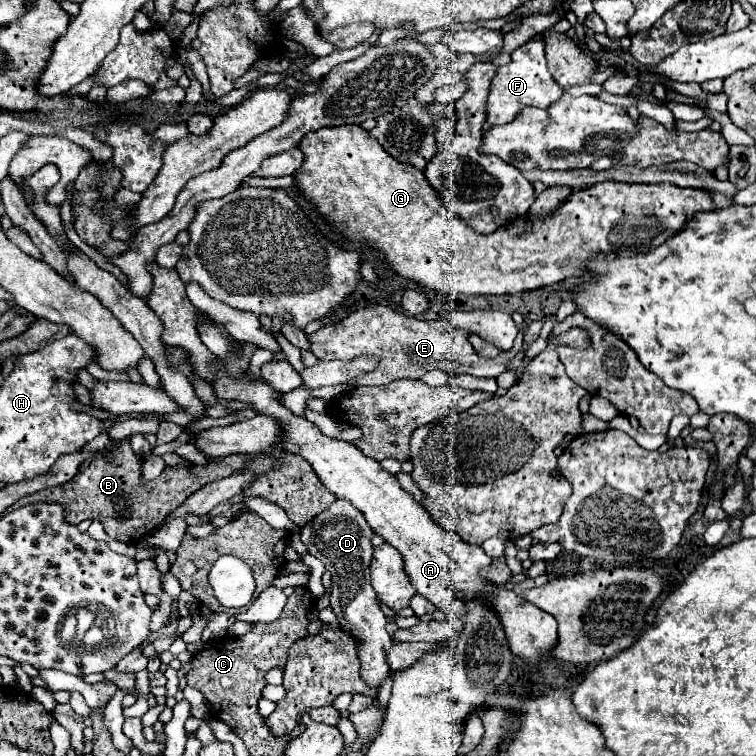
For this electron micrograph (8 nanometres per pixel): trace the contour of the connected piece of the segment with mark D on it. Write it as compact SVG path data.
M335 501L327 511L319 513L315 521L301 529L301 541L307 545L309 553L323 561L325 569L333 577L331 605L339 619L339 625L359 639L359 659L363 669L363 679L379 689L381 681L389 673L387 649L393 647L389 633L385 631L385 615L377 603L377 593L369 581L369 563L373 557L371 545L373 531L367 525L361 511L357 511L349 501Z

